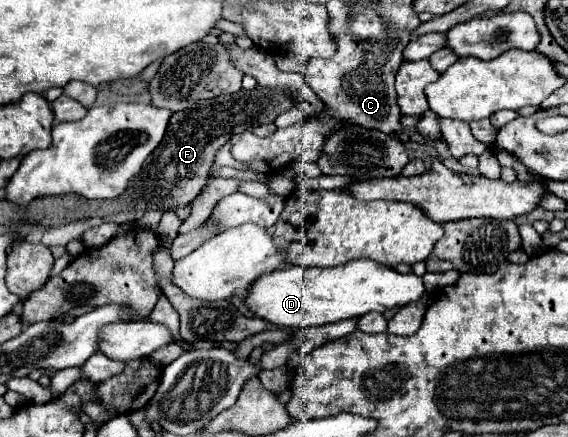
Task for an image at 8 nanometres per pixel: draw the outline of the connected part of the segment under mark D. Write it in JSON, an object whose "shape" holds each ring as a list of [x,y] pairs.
{"shape":[[[357,258],[333,268],[303,268],[293,264],[283,270],[275,270],[261,276],[251,286],[245,302],[251,312],[271,324],[287,328],[309,328],[349,318],[361,318],[367,312],[403,308],[409,302],[419,300],[423,292],[425,288],[419,276],[399,274],[395,268],[375,264],[375,260],[371,262],[371,258]]]}

